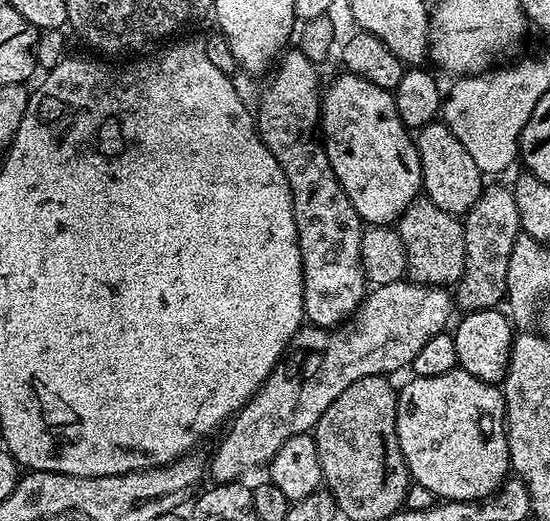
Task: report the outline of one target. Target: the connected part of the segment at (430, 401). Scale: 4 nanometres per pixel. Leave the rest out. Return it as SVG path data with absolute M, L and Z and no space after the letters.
M457 366L451 372L438 374L437 376L416 376L403 389L399 389L396 398L396 433L398 434L398 446L404 455L404 461L408 467L409 477L415 483L426 486L441 501L446 500L484 500L500 490L500 485L510 476L510 461L508 459L508 425L504 419L504 393L495 384L487 384L474 374L465 372Z

